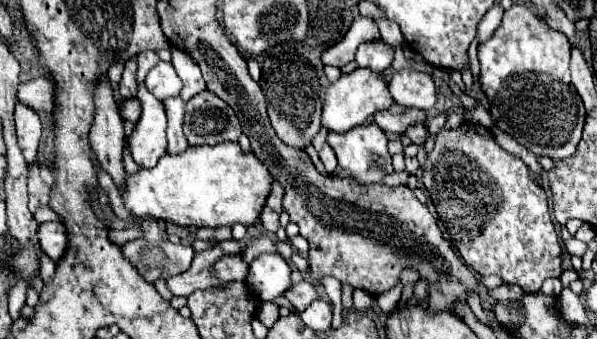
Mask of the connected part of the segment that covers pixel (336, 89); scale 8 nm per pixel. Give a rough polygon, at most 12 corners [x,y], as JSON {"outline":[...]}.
{"outline":[[342,74],[326,90],[322,126],[348,132],[392,106],[384,74]]}

